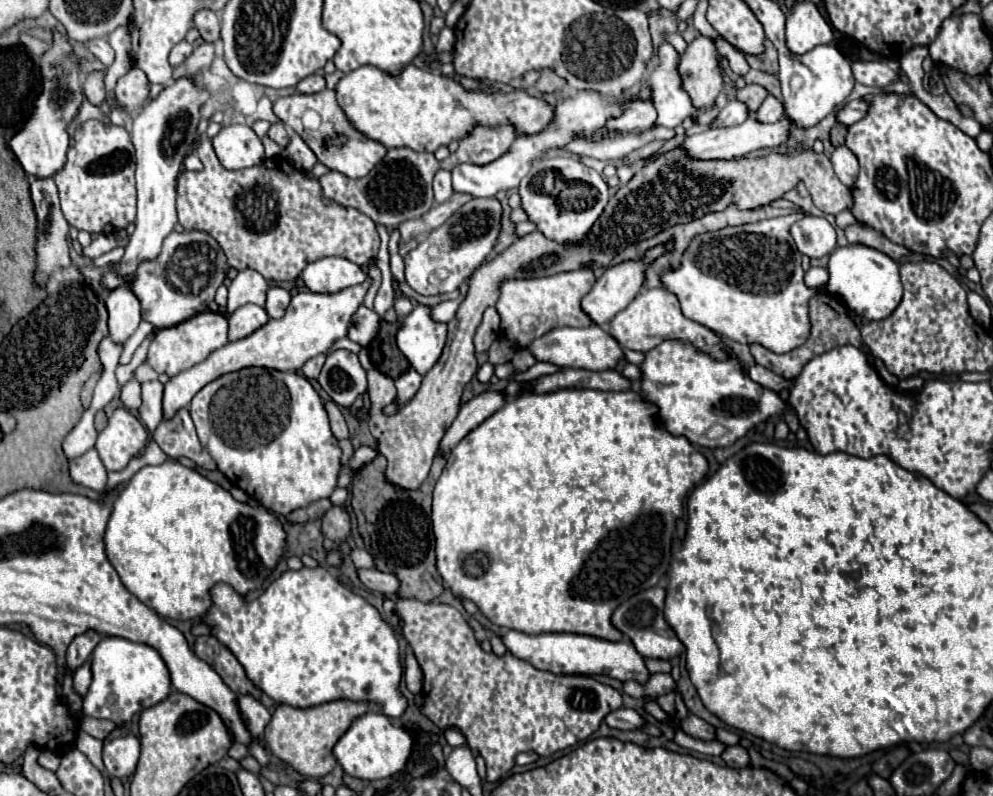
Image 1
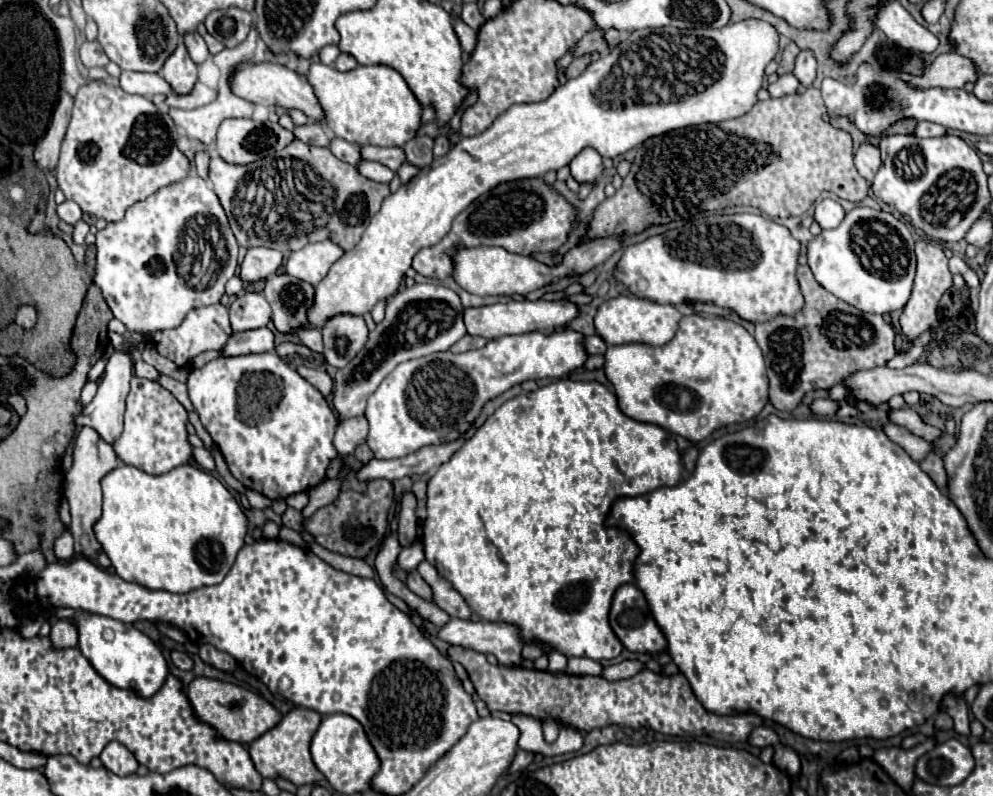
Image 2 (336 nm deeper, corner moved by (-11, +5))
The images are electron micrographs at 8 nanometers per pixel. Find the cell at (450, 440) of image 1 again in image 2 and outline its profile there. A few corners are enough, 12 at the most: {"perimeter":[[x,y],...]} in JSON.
{"perimeter":[[419,542],[403,548],[397,566],[405,572],[417,570],[423,556]]}

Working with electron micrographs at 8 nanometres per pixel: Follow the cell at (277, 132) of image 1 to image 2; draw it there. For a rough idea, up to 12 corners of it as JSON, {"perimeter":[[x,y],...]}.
{"perimeter":[[321,124],[297,126],[293,134],[313,146],[329,146]]}

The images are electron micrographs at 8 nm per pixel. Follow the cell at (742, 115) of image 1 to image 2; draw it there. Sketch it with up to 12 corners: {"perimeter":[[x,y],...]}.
{"perimeter":[[793,72],[769,84],[773,98],[795,94],[799,80]]}

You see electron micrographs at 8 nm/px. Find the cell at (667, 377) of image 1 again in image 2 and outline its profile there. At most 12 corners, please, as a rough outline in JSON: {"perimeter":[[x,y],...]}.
{"perimeter":[[725,318],[605,352],[619,410],[689,442],[755,418],[767,370]]}

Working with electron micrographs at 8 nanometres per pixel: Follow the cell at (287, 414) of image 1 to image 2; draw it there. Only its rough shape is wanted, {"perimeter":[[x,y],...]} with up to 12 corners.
{"perimeter":[[275,352],[187,388],[245,488],[325,480],[337,418]]}

